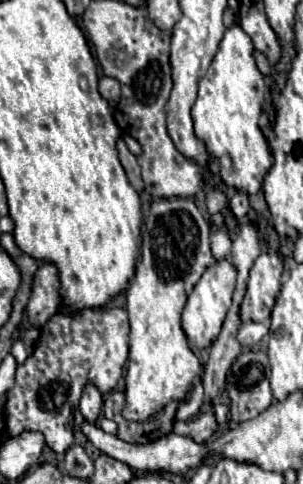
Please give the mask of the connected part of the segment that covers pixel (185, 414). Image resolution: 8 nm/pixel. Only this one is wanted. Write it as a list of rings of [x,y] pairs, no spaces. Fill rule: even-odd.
[[[199,381],[194,387],[191,399],[178,407],[176,419],[187,421],[197,415],[203,403],[203,397],[204,389],[201,381]]]

